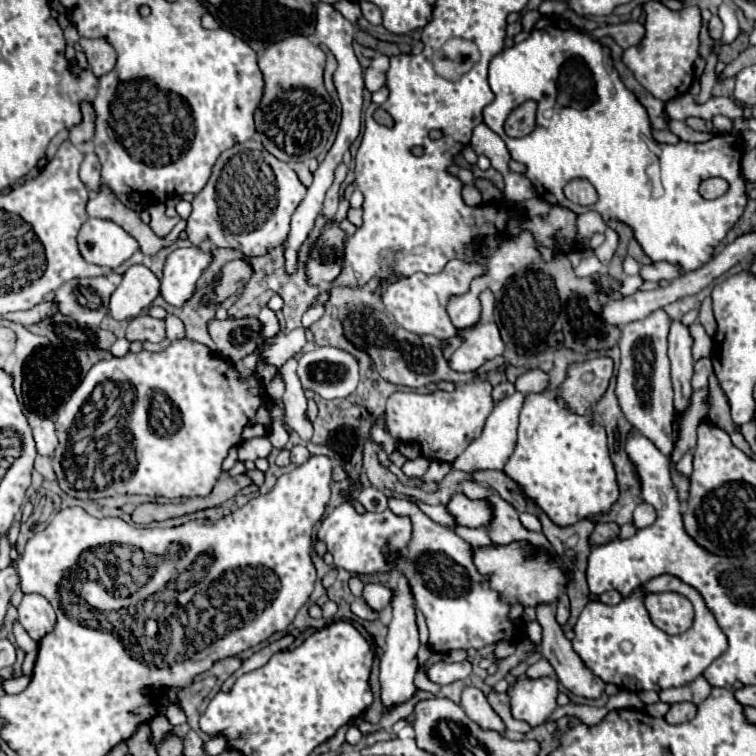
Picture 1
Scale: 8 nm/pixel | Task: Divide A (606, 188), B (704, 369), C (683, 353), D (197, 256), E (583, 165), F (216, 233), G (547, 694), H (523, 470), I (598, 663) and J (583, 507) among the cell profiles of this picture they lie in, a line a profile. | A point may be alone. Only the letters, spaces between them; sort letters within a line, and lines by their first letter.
A E
B
C
D
F
G
H J
I

